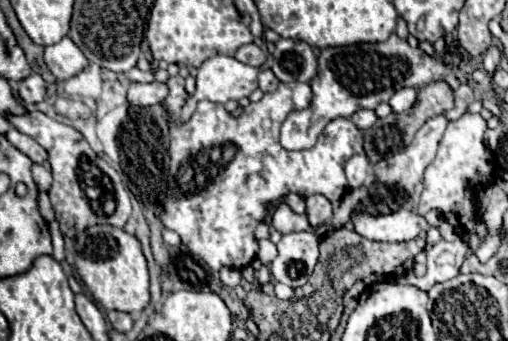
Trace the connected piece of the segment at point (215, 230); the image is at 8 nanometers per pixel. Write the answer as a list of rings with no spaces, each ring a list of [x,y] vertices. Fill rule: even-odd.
[[[170,77],[170,79],[168,79],[168,87],[170,87],[170,95],[164,99],[164,107],[166,107],[168,113],[170,113],[170,159],[172,159],[170,175],[172,175],[172,185],[170,185],[170,191],[168,191],[168,201],[166,201],[166,205],[164,205],[162,223],[164,223],[166,229],[176,231],[176,233],[182,237],[182,243],[184,243],[194,255],[198,255],[200,259],[204,259],[214,271],[220,271],[220,267],[224,267],[224,265],[226,265],[226,267],[234,267],[234,269],[242,269],[242,267],[246,267],[246,265],[250,265],[250,263],[254,261],[254,257],[256,257],[256,253],[258,253],[258,241],[254,239],[254,229],[256,229],[258,223],[264,221],[264,217],[266,217],[266,213],[270,211],[270,207],[274,207],[274,205],[280,201],[280,197],[284,197],[286,193],[294,191],[294,193],[298,193],[298,195],[304,197],[304,199],[310,197],[310,195],[314,195],[314,193],[324,193],[330,201],[340,201],[342,195],[346,193],[348,181],[346,181],[346,175],[344,175],[344,165],[346,165],[346,161],[348,161],[352,155],[362,153],[362,133],[356,129],[356,125],[354,125],[350,119],[334,119],[334,121],[330,121],[330,123],[324,127],[322,135],[318,137],[318,143],[316,143],[312,149],[306,149],[306,151],[286,151],[286,149],[282,149],[282,145],[278,143],[280,125],[282,125],[282,121],[286,119],[286,115],[288,115],[290,111],[294,111],[294,109],[306,109],[306,107],[310,107],[310,103],[312,103],[312,89],[310,89],[308,83],[300,83],[300,81],[292,81],[292,85],[280,83],[276,91],[266,93],[258,103],[250,103],[248,107],[244,107],[240,117],[232,117],[220,103],[200,101],[200,103],[198,103],[198,109],[196,109],[196,113],[190,117],[190,121],[188,121],[186,125],[180,125],[180,127],[176,125],[176,121],[178,121],[180,109],[184,107],[184,103],[186,103],[186,99],[188,99],[188,97],[186,97],[186,91],[184,91],[184,79],[182,79],[182,77]]]

